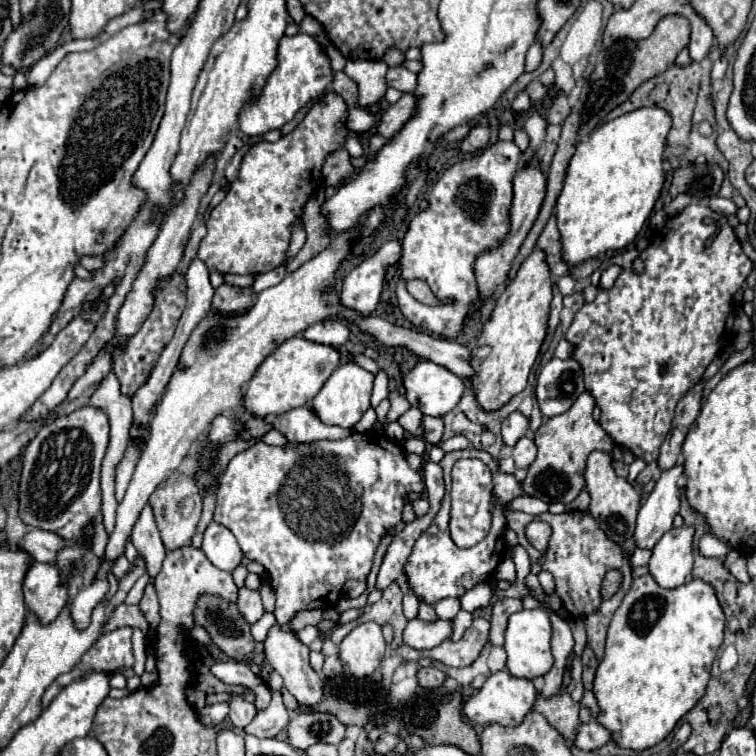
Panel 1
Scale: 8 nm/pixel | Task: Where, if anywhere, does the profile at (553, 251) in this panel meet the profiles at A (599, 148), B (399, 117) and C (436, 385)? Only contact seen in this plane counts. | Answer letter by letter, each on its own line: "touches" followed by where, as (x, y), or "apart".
A: touches (560, 242)
B: apart
C: apart

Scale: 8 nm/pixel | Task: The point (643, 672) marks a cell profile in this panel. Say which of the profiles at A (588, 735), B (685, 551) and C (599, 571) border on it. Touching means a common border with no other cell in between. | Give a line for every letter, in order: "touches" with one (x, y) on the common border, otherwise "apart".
A: touches (605, 728)
B: touches (664, 587)
C: touches (612, 618)

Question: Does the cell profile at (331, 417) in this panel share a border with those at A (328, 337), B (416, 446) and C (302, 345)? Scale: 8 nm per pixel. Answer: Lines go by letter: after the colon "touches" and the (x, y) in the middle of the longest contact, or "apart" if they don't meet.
A: apart
B: apart
C: touches (323, 383)

